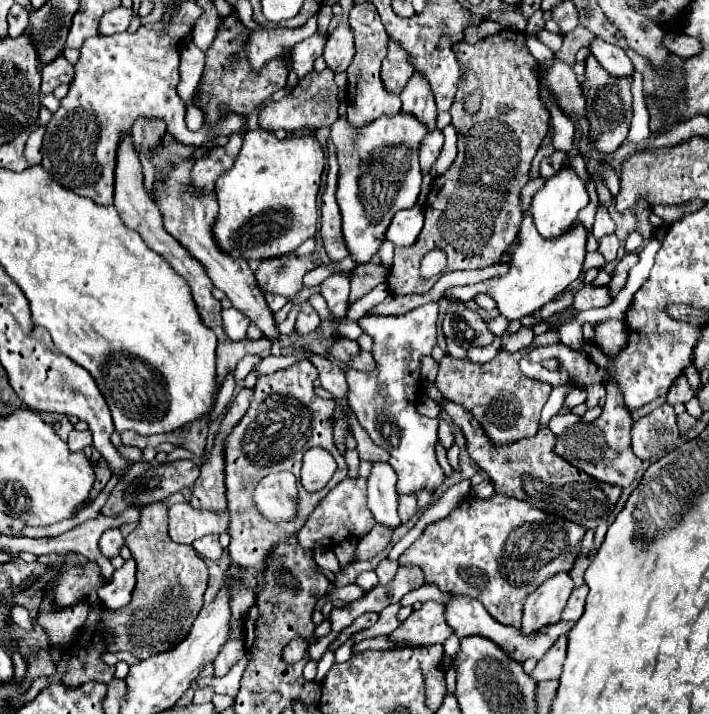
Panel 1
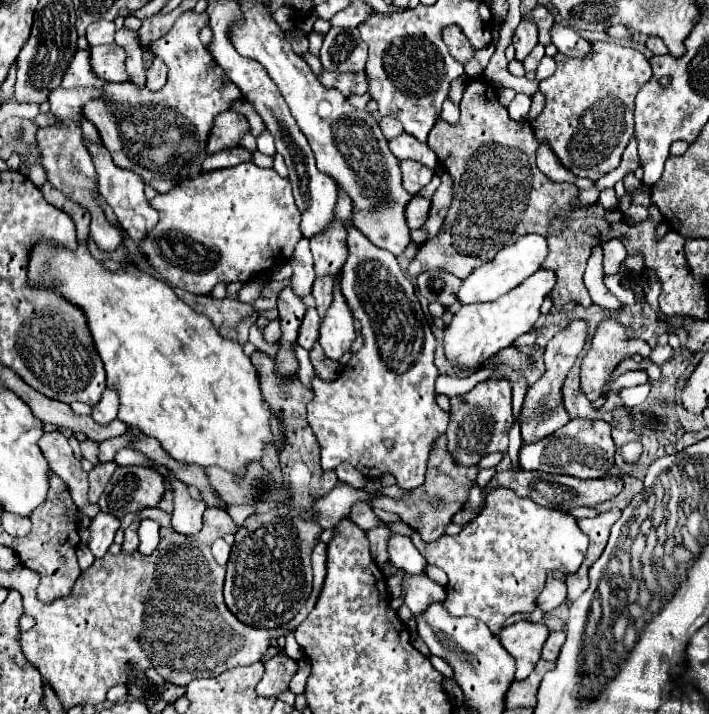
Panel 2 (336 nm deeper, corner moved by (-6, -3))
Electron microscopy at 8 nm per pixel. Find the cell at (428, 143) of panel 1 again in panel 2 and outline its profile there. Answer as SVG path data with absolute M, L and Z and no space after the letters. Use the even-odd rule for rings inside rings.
M400 161L400 169L402 169L402 185L410 195L416 195L424 185L430 183L434 171L424 167L420 161Z

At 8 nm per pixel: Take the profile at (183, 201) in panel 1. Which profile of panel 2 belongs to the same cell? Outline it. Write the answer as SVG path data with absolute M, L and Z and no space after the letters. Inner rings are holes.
M186 11L174 23L170 33L152 43L152 49L162 51L162 61L170 67L166 85L156 93L140 89L130 81L100 83L88 67L88 49L76 51L64 75L64 87L104 87L104 99L88 103L84 115L100 131L104 147L110 151L114 163L138 173L146 185L156 189L156 193L170 191L190 173L200 173L200 165L192 165L196 159L208 157L206 145L214 127L214 117L230 111L232 105L242 99L234 83L228 77L224 81L224 71L206 53L200 41L200 31L204 27L206 13L196 15Z

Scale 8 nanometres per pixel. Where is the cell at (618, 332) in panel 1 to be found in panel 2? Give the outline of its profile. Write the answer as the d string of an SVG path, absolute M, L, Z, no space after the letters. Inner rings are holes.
M572 419L552 435L538 439L534 443L524 443L520 447L520 467L526 471L546 471L572 475L578 479L600 479L614 467L614 441L610 435L610 425L606 421L592 419Z

